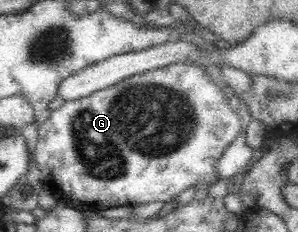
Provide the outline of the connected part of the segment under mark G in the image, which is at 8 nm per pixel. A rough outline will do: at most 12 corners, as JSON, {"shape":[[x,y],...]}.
{"shape":[[198,63],[131,75],[37,127],[77,210],[222,179],[241,119]]}

